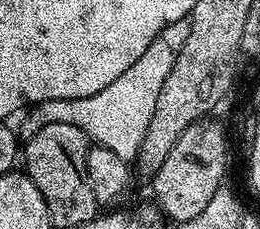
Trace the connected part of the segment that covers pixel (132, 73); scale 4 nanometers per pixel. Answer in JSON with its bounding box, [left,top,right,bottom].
[19,37,175,163]

